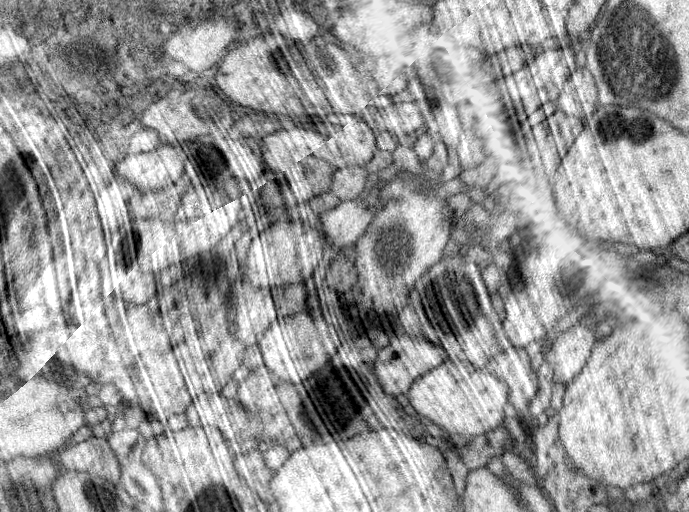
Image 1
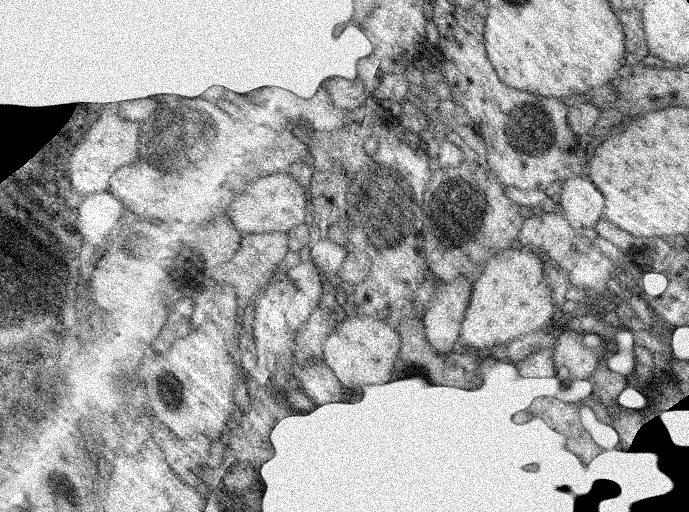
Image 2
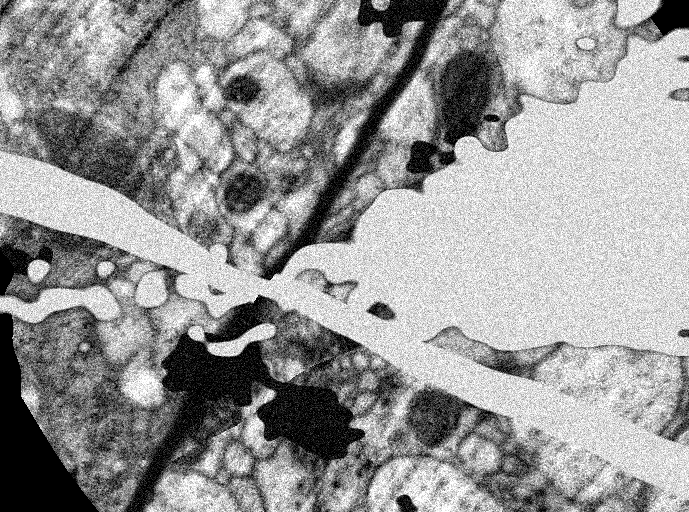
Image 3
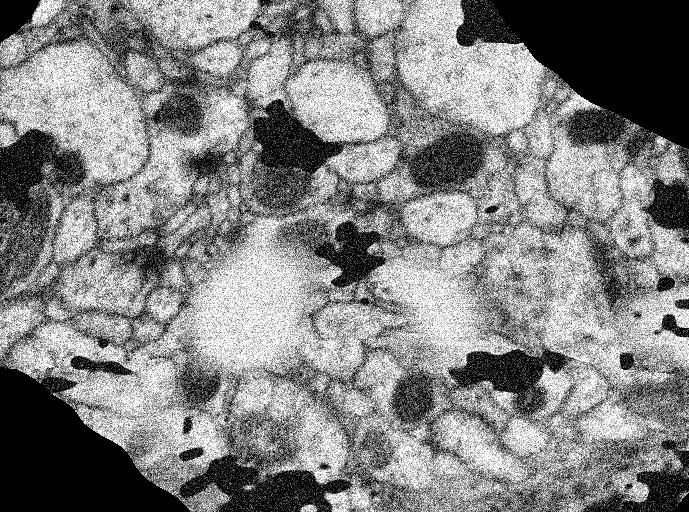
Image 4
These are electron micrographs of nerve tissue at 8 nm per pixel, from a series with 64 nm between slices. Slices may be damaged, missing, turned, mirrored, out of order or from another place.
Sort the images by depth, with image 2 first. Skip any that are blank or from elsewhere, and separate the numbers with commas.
2, 3, 4, 1

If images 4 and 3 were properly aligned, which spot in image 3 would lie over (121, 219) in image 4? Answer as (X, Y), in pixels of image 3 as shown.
(336, 493)

